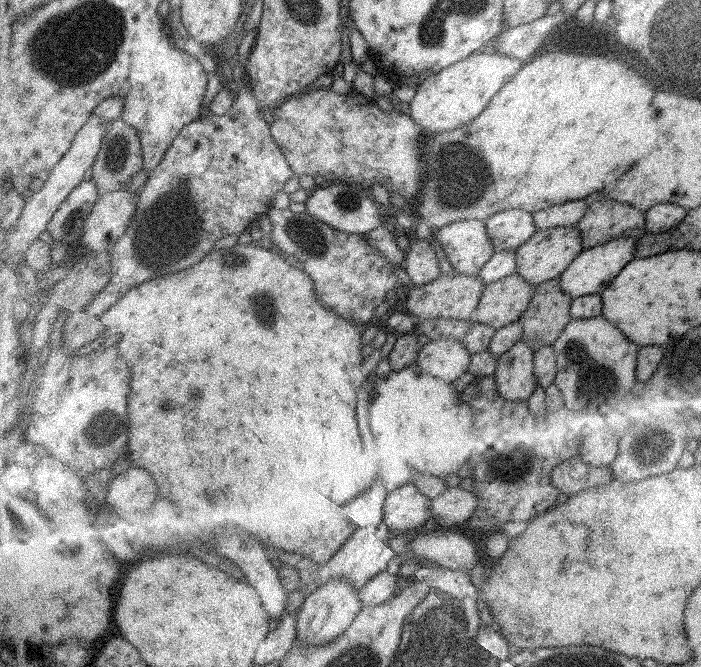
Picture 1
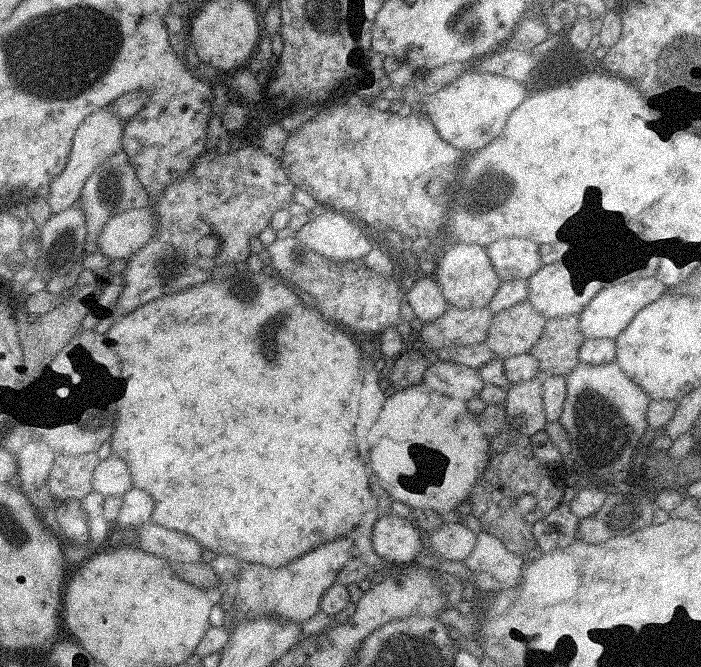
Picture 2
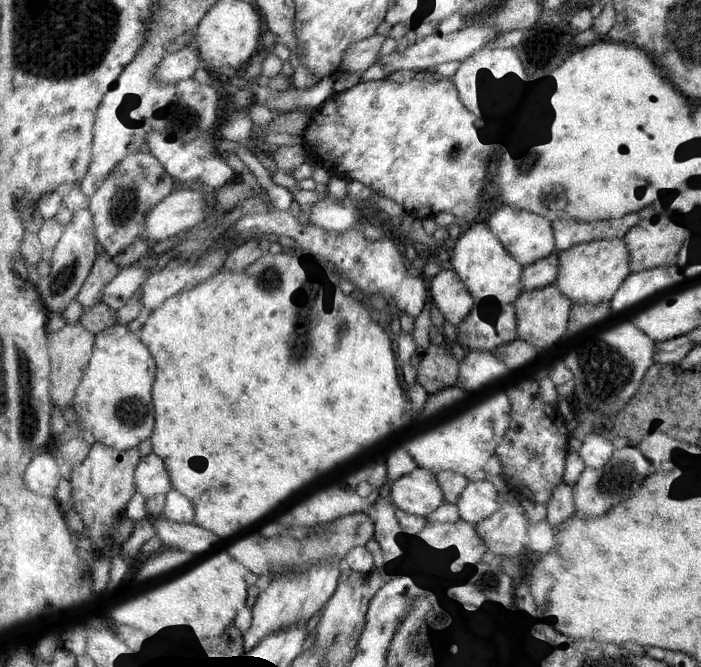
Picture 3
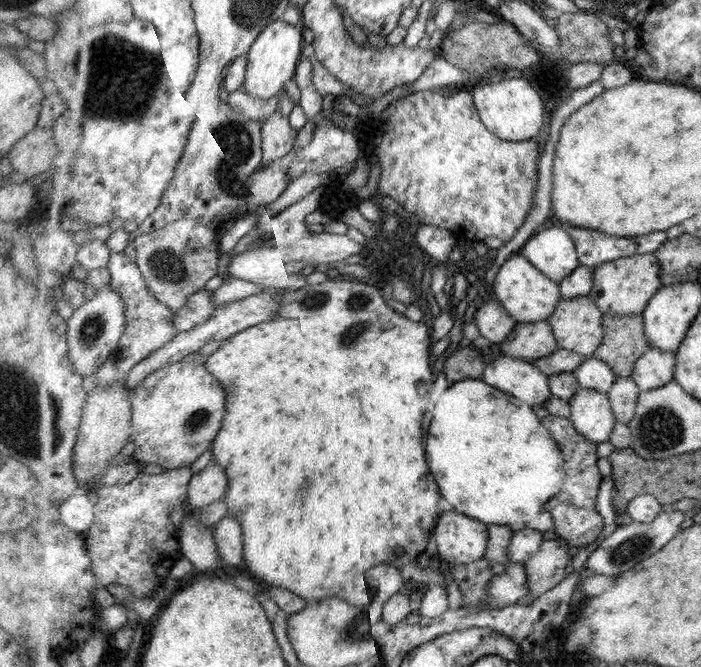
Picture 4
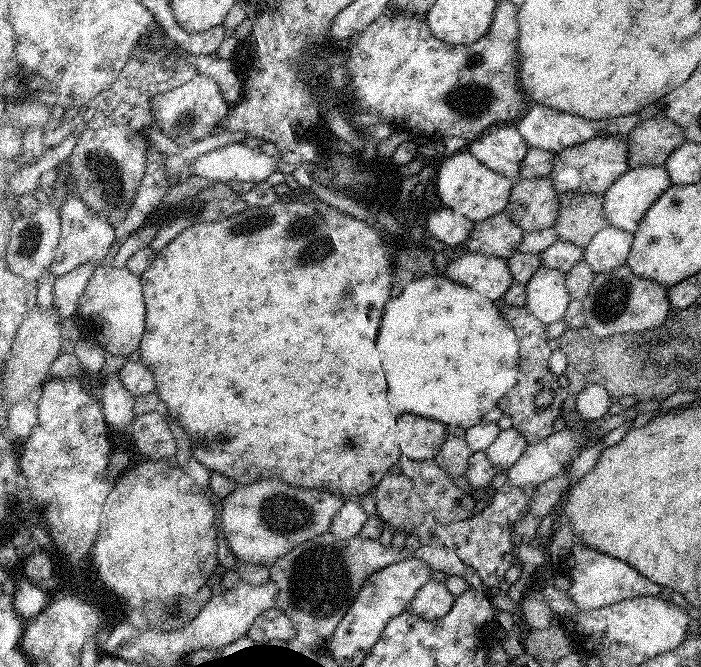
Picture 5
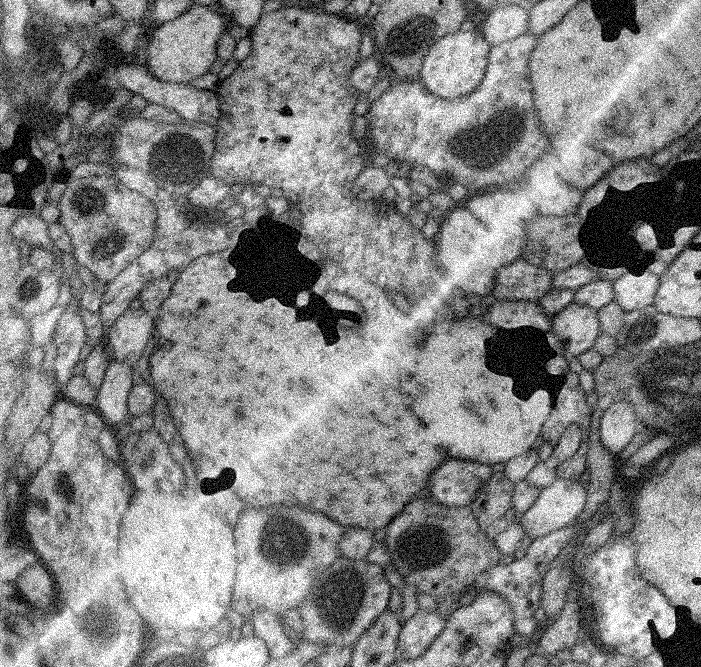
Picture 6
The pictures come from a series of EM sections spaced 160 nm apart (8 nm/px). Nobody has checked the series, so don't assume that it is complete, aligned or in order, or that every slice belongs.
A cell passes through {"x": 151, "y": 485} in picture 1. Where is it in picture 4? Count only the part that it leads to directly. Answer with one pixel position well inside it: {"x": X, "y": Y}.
{"x": 209, "y": 485}

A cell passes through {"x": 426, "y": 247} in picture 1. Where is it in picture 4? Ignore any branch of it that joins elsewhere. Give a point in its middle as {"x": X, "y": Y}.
{"x": 496, "y": 324}

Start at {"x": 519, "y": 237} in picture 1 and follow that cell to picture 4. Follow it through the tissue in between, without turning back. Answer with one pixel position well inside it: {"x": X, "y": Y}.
{"x": 556, "y": 251}

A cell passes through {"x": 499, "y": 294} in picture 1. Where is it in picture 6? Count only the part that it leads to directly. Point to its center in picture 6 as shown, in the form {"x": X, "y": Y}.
{"x": 557, "y": 245}

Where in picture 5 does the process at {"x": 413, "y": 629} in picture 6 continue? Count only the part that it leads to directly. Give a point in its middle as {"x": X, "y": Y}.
{"x": 435, "y": 601}

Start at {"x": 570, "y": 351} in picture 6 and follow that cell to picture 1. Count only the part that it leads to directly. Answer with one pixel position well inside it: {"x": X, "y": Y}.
{"x": 516, "y": 370}

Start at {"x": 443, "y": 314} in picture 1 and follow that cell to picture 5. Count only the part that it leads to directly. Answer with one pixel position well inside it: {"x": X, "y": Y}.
{"x": 500, "y": 236}

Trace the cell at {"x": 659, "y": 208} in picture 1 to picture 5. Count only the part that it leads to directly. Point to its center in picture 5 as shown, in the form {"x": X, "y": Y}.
{"x": 696, "y": 161}

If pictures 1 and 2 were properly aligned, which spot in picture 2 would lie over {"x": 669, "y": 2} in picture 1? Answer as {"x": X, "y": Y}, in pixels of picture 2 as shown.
{"x": 680, "y": 47}

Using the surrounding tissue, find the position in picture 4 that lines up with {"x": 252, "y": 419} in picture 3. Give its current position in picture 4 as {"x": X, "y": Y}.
{"x": 312, "y": 419}

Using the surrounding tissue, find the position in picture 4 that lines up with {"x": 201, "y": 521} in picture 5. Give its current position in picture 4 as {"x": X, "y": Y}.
{"x": 267, "y": 639}

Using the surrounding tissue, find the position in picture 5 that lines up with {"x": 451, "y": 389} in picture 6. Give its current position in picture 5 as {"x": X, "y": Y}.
{"x": 417, "y": 341}

